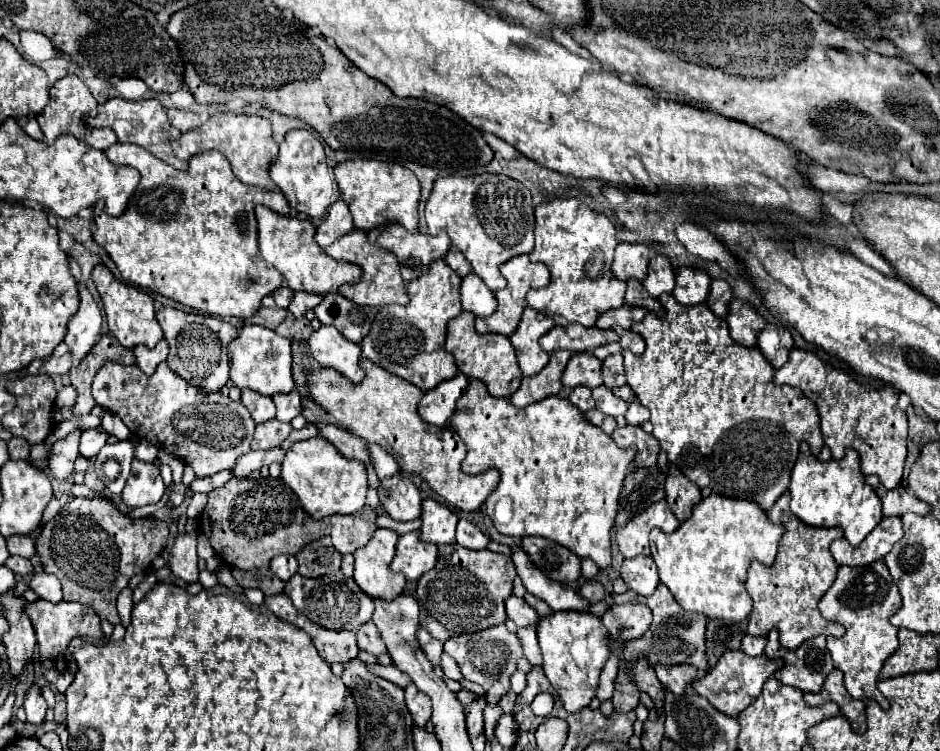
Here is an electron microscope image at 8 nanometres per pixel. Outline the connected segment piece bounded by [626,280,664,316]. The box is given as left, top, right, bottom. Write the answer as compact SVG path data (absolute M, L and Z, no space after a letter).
M628 280L628 290L626 290L626 304L630 306L640 306L640 308L646 308L658 316L664 316L664 308L660 306L658 300L654 300L646 288L642 286L640 280Z

